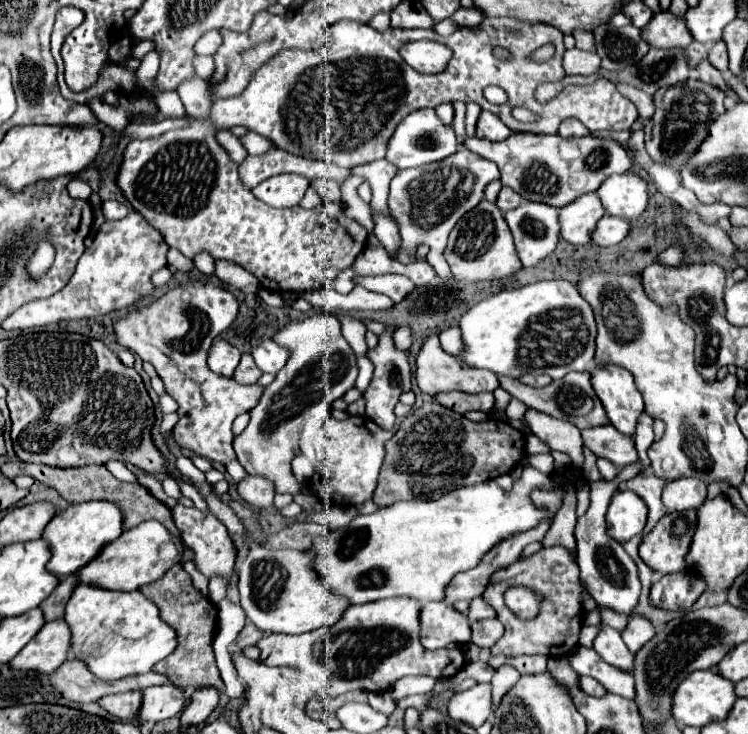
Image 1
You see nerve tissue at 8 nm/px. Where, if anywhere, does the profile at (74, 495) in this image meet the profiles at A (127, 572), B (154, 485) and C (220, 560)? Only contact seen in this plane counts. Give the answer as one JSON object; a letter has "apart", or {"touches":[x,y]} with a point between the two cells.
{"A":{"touches":[156,521]},"B":{"touches":[153,495]},"C":{"touches":[175,525]}}

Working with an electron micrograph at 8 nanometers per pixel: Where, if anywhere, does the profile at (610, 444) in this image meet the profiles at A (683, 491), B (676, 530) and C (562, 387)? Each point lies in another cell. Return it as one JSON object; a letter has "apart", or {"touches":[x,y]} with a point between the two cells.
{"A":"apart","B":"apart","C":{"touches":[595,425]}}

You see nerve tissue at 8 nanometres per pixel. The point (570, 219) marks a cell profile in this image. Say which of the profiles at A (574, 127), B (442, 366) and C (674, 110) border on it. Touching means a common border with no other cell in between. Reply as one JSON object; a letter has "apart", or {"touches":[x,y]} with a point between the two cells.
{"A":"apart","B":"apart","C":"apart"}

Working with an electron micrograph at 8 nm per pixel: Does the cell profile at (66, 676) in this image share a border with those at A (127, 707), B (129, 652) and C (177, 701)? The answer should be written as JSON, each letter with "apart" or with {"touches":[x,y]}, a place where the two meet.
{"A":{"touches":[120,692]},"B":{"touches":[105,679]},"C":{"touches":[155,685]}}

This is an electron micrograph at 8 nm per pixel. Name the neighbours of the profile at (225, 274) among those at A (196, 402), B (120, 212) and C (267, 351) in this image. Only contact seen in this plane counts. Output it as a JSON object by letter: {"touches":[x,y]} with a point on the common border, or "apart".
{"A":{"touches":[225,286]},"B":"apart","C":"apart"}

